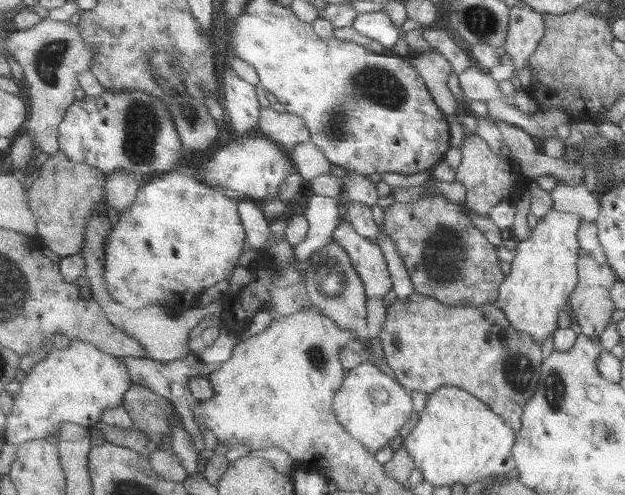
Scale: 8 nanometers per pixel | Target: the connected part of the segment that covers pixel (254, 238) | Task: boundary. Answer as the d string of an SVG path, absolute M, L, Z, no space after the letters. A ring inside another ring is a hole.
M241 198L238 205L244 228L247 230L248 247L255 251L265 249L272 233L272 220L251 199Z

